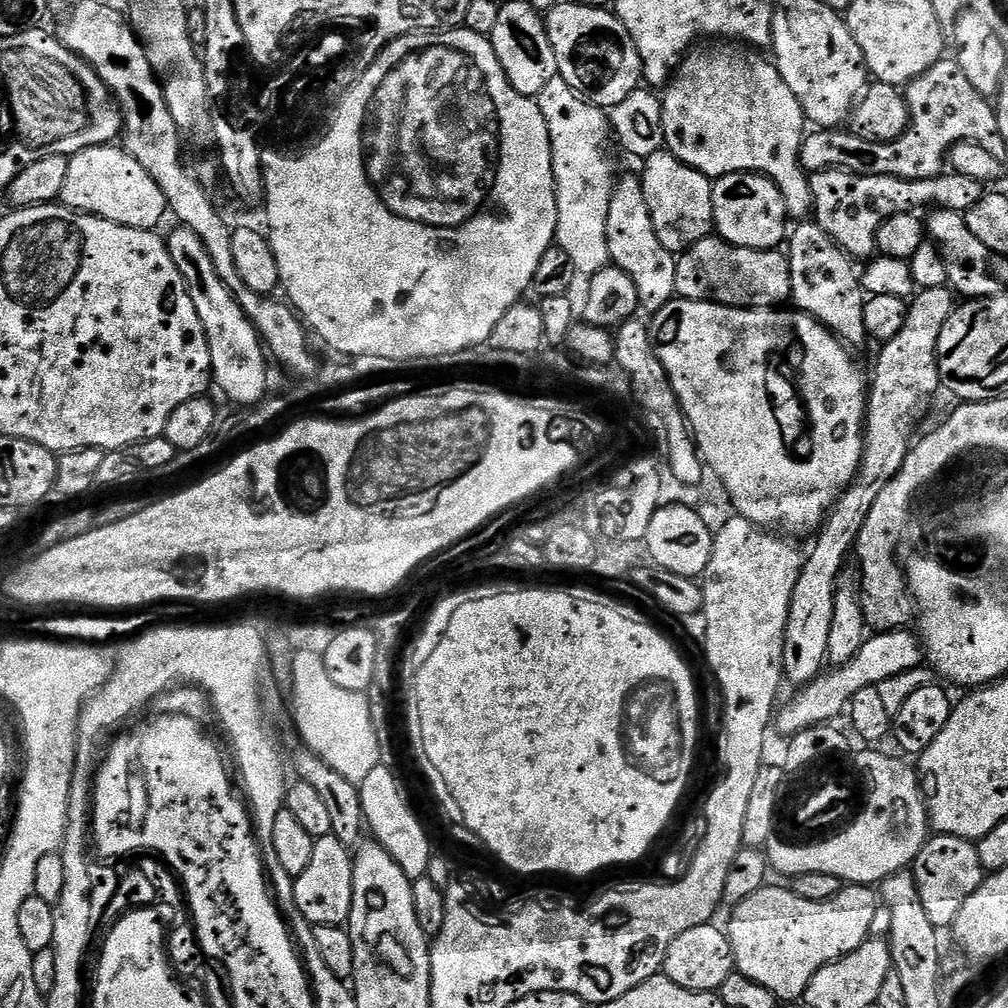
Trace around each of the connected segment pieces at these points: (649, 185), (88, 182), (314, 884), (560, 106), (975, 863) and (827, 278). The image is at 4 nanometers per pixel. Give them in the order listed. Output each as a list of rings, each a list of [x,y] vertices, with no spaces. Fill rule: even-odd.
[[[661,150],[643,161],[642,183],[646,194],[646,206],[650,206],[650,218],[654,222],[654,230],[658,230],[658,242],[666,246],[673,254],[683,254],[713,235],[715,229],[714,198],[712,197],[713,181],[698,170],[686,166],[674,153]]]
[[[120,146],[87,148],[71,157],[65,185],[62,186],[58,200],[65,208],[74,208],[77,212],[89,212],[91,216],[101,216],[110,222],[118,222],[122,226],[149,230],[159,229],[159,224],[163,222],[168,212],[168,203],[158,182],[154,182],[154,178],[146,174],[142,162],[138,162]]]
[[[321,836],[316,840],[310,866],[306,866],[306,870],[302,870],[302,874],[294,880],[294,896],[298,908],[302,910],[309,924],[347,925],[354,902],[353,863],[353,853],[346,846],[342,846],[336,836]]]
[[[559,74],[550,82],[546,82],[546,87],[540,91],[539,96],[535,97],[535,102],[542,110],[542,118],[546,118],[552,143],[552,169],[558,202],[555,243],[562,250],[566,250],[566,254],[570,254],[570,262],[574,262],[577,273],[581,277],[591,278],[595,272],[601,272],[610,264],[608,215],[612,191],[616,189],[618,171],[616,172],[611,158],[608,157],[608,140],[610,144],[608,112],[603,108],[595,108],[581,93],[575,92]]]
[[[933,835],[922,846],[916,855],[916,863],[911,865],[911,874],[918,882],[918,894],[922,898],[922,906],[930,917],[930,922],[936,929],[947,929],[958,918],[958,910],[978,890],[984,881],[985,871],[982,858],[978,856],[976,844],[971,840],[964,840],[960,836]]]
[[[803,221],[796,228],[795,231],[794,229],[791,231],[788,238],[792,282],[791,299],[795,302],[793,305],[799,311],[815,317],[851,347],[860,345],[864,340],[867,341],[866,294],[852,258],[845,254],[815,221]]]

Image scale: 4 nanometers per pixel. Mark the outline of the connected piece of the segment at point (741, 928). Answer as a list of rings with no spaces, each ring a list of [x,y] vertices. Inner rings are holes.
[[[863,884],[841,887],[840,893],[826,902],[806,902],[806,898],[798,898],[798,894],[788,886],[763,886],[731,909],[732,921],[726,924],[728,941],[732,944],[736,959],[736,971],[746,974],[746,978],[754,978],[758,986],[766,986],[766,990],[770,990],[777,1001],[799,1001],[810,986],[810,978],[814,978],[822,966],[841,960],[869,939],[870,922],[874,919],[877,906],[877,893]]]

